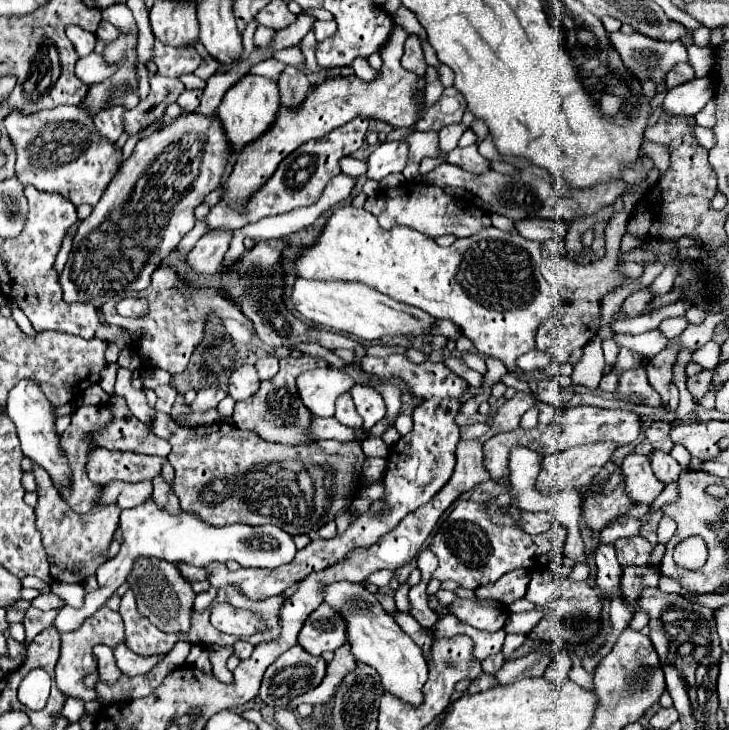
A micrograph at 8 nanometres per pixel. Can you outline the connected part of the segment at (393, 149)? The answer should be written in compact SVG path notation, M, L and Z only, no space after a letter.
M391 141L391 143L381 143L375 147L375 151L369 157L369 179L381 181L389 173L403 171L409 163L409 145L403 141Z

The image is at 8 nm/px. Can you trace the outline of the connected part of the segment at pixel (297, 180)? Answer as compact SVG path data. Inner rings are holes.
M363 117L363 119L353 119L347 125L333 129L331 133L327 133L321 139L311 139L311 141L303 143L299 149L295 149L291 155L287 155L283 159L283 163L279 165L279 169L275 171L271 181L267 181L267 185L263 185L263 189L259 189L259 193L255 193L255 201L251 201L251 205L247 205L247 213L231 213L227 209L227 205L217 203L203 221L207 223L209 231L217 231L217 229L233 231L247 223L255 223L263 217L281 215L281 213L293 211L297 207L309 207L309 205L317 203L323 189L329 185L329 181L341 173L337 161L345 155L355 153L361 147L365 133L367 133L367 119Z

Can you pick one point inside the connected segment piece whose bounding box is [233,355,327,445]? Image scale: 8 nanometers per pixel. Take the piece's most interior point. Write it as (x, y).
(275, 412)

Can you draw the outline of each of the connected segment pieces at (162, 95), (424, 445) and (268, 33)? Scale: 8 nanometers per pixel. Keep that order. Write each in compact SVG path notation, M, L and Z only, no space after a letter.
M151 77L149 95L135 109L125 113L125 131L135 135L141 127L147 127L153 121L157 121L165 113L165 107L177 101L183 89L185 87L179 79Z
M365 355L361 359L361 367L369 373L375 373L381 379L401 379L407 387L409 393L415 401L423 401L419 403L413 413L413 429L403 435L391 449L389 449L389 465L385 471L385 485L387 485L387 493L385 493L385 501L387 501L387 509L383 515L371 515L371 513L363 513L343 535L333 537L333 539L313 539L307 547L297 551L297 557L281 567L275 569L239 569L239 571L229 571L223 563L211 563L207 565L207 569L211 569L211 577L209 583L215 589L233 585L239 587L241 593L251 599L251 601L261 601L261 599L269 599L273 595L283 593L289 585L293 585L295 581L301 581L303 577L307 577L311 571L319 571L325 569L329 565L333 565L335 561L341 561L349 551L357 549L357 547L367 547L373 545L379 537L383 537L385 533L389 533L407 513L415 511L417 507L429 503L451 479L453 469L455 469L455 445L459 439L459 429L455 423L455 417L461 409L461 395L465 395L467 391L467 381L463 381L461 377L457 377L455 373L451 373L443 363L413 363L409 361L405 355L389 355L385 359L379 357L369 357Z
M258 26L255 35L254 35L254 45L256 47L266 47L269 46L272 42L272 38L275 34L275 31L267 27Z

